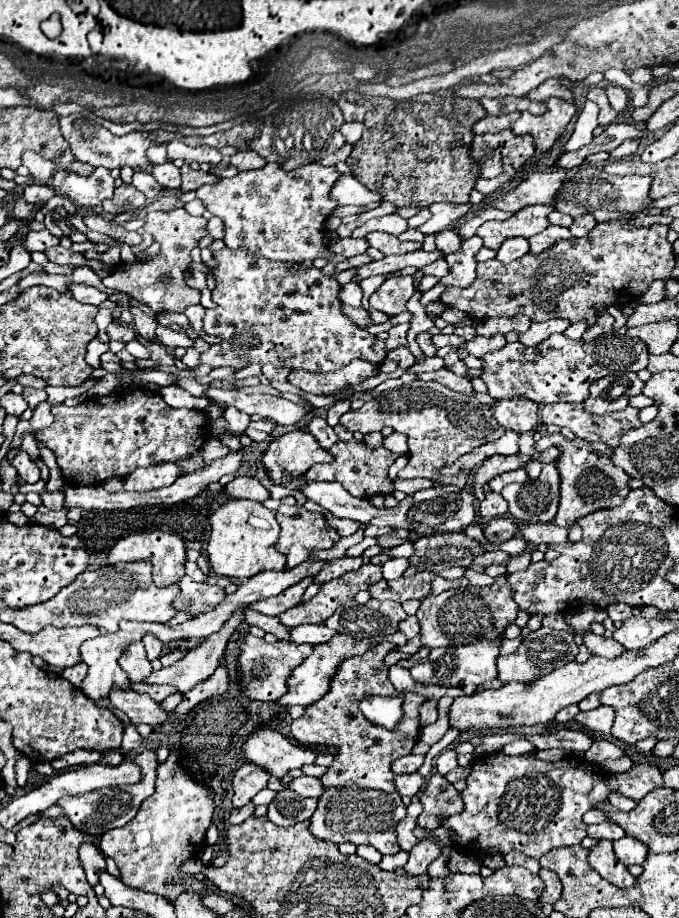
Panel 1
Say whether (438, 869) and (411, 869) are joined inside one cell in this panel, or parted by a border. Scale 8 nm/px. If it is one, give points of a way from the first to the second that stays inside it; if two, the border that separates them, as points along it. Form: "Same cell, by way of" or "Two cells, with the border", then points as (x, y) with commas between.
Two cells, with the border (427, 874), (428, 867), (433, 862), (435, 862), (435, 860), (438, 859), (438, 857), (440, 857), (440, 855), (442, 854), (441, 845)

